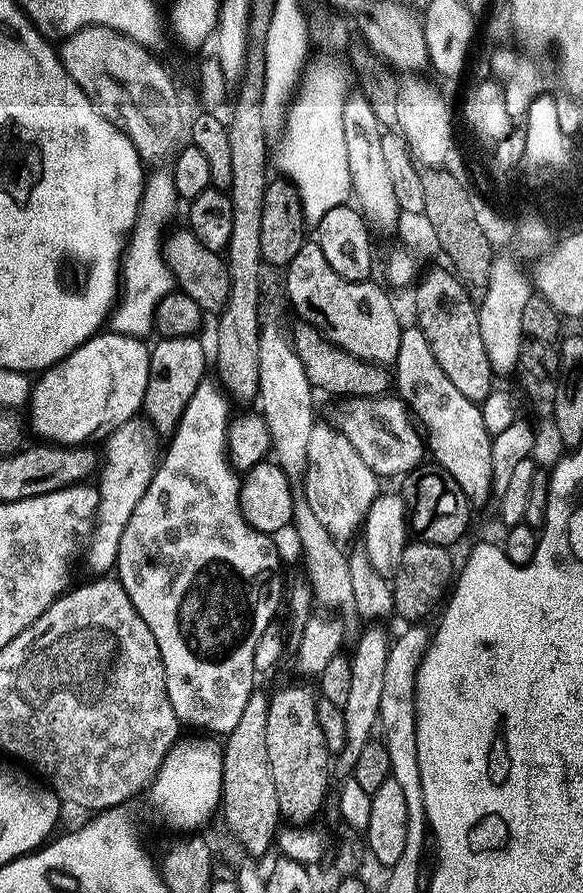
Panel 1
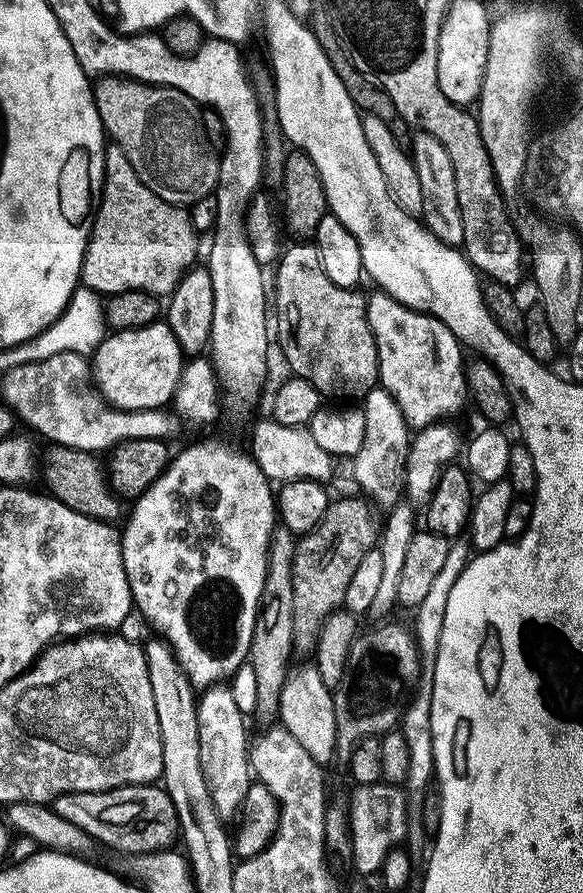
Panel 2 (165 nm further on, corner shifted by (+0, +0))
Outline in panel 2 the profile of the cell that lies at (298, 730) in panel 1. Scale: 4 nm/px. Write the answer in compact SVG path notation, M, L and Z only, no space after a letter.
M367 499L340 500L329 503L326 518L309 534L297 543L294 558L294 634L296 635L295 651L315 653L316 643L320 641L320 631L333 612L339 612L346 602L346 590L350 590L350 581L358 574L358 566L366 554L377 547L381 539L381 525L376 525L378 512Z

